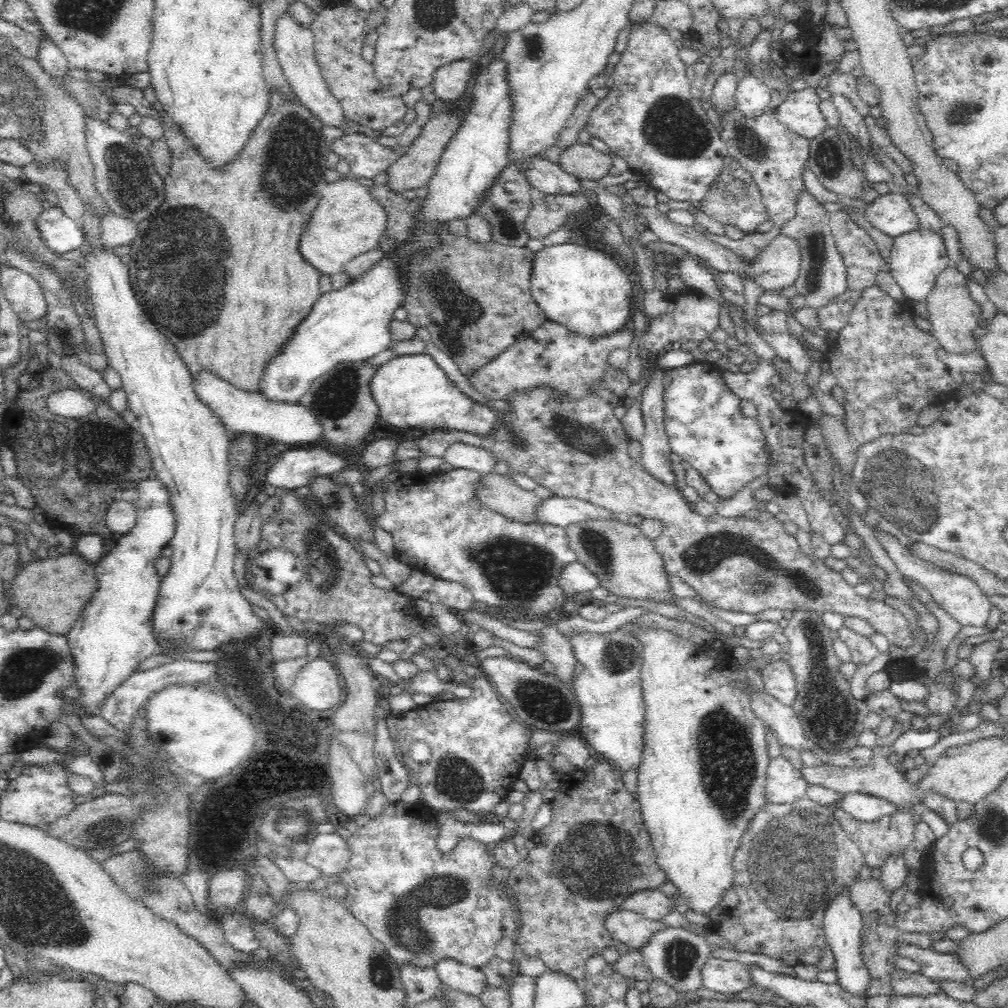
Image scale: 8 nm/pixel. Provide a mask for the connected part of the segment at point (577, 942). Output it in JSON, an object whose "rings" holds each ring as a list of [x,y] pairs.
{"rings":[[[597,762],[593,768],[583,767],[578,770],[566,774],[566,778],[560,782],[559,787],[555,790],[554,797],[548,801],[552,808],[551,821],[546,828],[537,832],[533,837],[534,848],[528,851],[526,858],[522,859],[513,869],[510,876],[505,882],[504,888],[509,902],[516,911],[516,935],[515,941],[521,946],[521,949],[528,957],[540,959],[546,963],[548,970],[566,972],[568,976],[576,978],[576,981],[582,982],[586,976],[587,960],[593,956],[602,955],[606,948],[613,946],[615,937],[608,932],[606,922],[608,916],[622,910],[624,901],[632,895],[640,891],[651,891],[657,889],[661,884],[666,882],[664,873],[657,866],[656,853],[651,846],[650,836],[645,831],[642,820],[640,805],[636,796],[632,796],[624,787],[623,780],[614,780],[613,773],[610,772],[609,765]]]}

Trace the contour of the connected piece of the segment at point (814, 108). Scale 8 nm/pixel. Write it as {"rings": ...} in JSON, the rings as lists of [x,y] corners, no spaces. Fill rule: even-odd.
{"rings":[[[806,87],[792,91],[774,112],[775,117],[792,132],[807,139],[815,139],[830,129],[826,116],[820,111],[818,88]]]}

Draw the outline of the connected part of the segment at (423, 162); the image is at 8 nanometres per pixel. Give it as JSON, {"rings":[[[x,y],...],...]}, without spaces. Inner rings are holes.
{"rings":[[[450,111],[449,113],[442,113],[437,117],[431,119],[424,127],[423,133],[413,142],[406,154],[403,154],[390,168],[387,170],[386,187],[390,191],[402,195],[409,190],[424,190],[424,186],[436,170],[437,160],[440,158],[444,150],[444,146],[452,138],[463,116],[458,111]]]}

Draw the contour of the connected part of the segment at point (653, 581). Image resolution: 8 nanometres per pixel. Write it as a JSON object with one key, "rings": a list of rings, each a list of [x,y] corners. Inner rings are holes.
{"rings":[[[611,515],[602,517],[600,521],[569,524],[565,535],[568,547],[577,556],[577,562],[596,577],[598,586],[622,598],[650,600],[664,606],[678,604],[663,556],[656,550],[655,544],[644,536],[639,525]]]}

